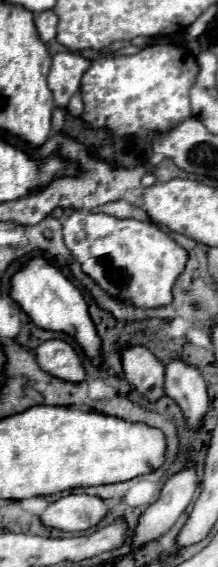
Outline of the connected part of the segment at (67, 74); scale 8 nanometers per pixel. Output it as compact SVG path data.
M60 51L52 57L52 67L48 73L48 85L54 93L56 107L66 107L70 97L78 91L80 79L90 67L90 59L74 51Z

